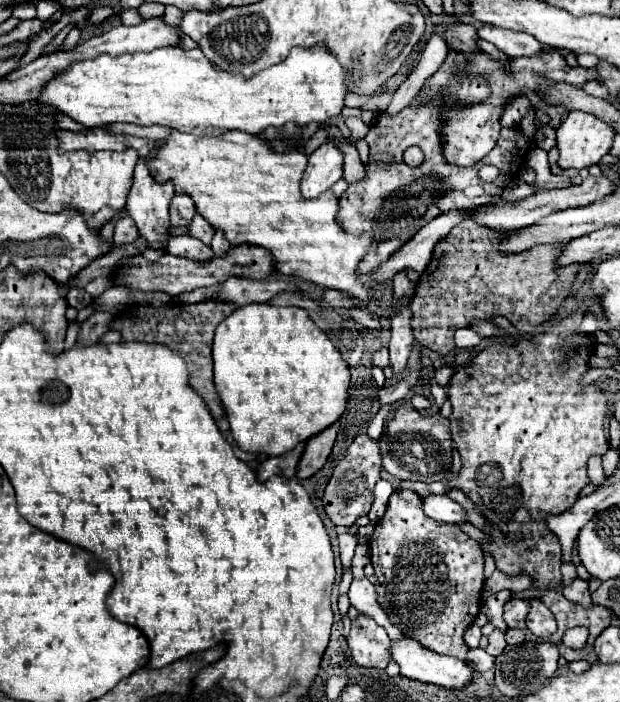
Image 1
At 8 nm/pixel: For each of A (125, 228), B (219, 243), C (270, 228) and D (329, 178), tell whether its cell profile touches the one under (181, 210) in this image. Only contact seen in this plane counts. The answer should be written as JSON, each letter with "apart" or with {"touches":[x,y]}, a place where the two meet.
{"A":"apart","B":"apart","C":{"touches":[190,197]},"D":"apart"}

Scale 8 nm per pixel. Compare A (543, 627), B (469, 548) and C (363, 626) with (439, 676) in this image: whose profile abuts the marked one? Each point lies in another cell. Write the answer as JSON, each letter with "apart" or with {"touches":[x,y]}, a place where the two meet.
{"A":"apart","B":{"touches":[434,651]},"C":{"touches":[391,651]}}

